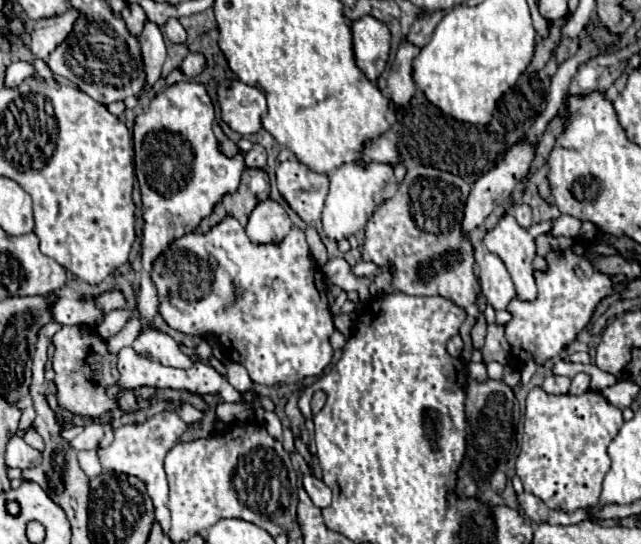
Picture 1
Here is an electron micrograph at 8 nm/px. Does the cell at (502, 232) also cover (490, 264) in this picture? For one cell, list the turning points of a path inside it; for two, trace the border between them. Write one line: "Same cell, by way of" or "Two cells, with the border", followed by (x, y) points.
Two cells, with the border (486, 251), (498, 255), (505, 264), (515, 284), (516, 296)

